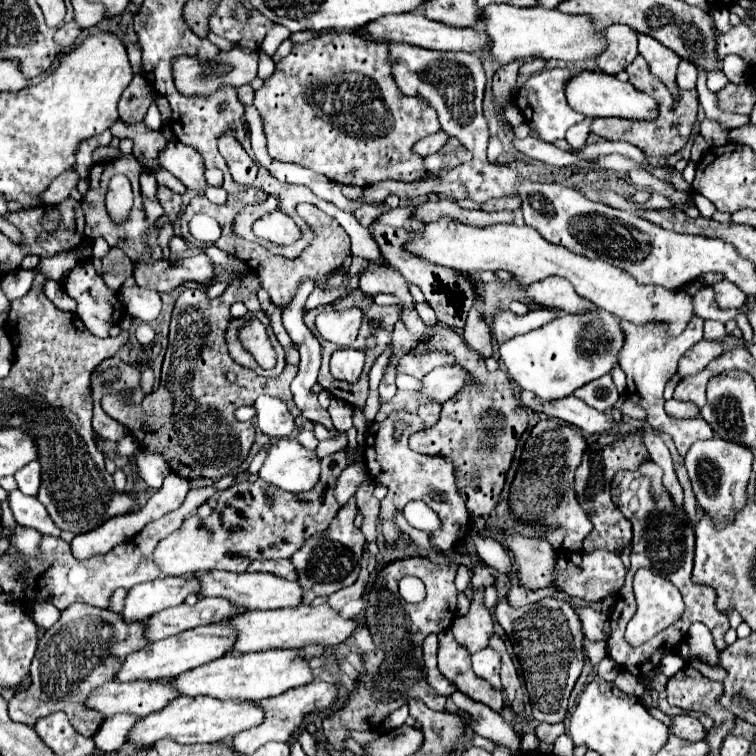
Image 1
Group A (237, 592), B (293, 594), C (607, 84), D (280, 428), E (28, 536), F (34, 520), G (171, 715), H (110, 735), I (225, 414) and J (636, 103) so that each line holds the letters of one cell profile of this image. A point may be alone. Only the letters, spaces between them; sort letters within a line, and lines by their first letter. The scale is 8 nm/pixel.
A B
C J
D
E
F
G
H
I

